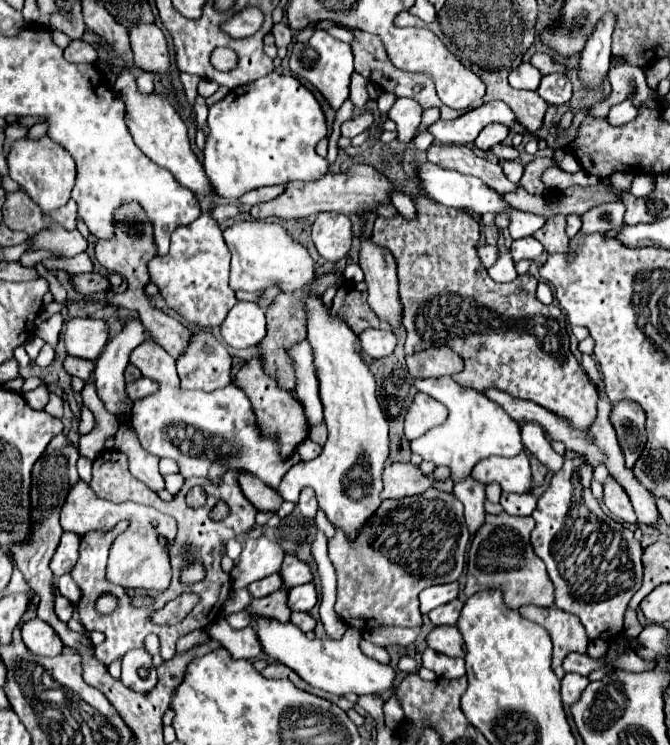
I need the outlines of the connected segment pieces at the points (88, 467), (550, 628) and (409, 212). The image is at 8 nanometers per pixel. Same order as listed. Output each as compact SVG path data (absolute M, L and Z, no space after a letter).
M88 457L78 459L78 473L80 473L82 481L90 483L90 479L92 479L92 461Z
M524 605L520 607L520 615L528 621L534 621L542 625L554 643L554 657L552 657L552 669L560 667L564 657L570 651L586 653L588 637L584 631L584 625L580 619L572 613L560 611L556 607L538 607L538 605Z
M396 193L394 197L394 207L400 211L402 217L408 217L408 219L414 219L416 217L416 207L414 207L414 201L404 195L404 193Z

